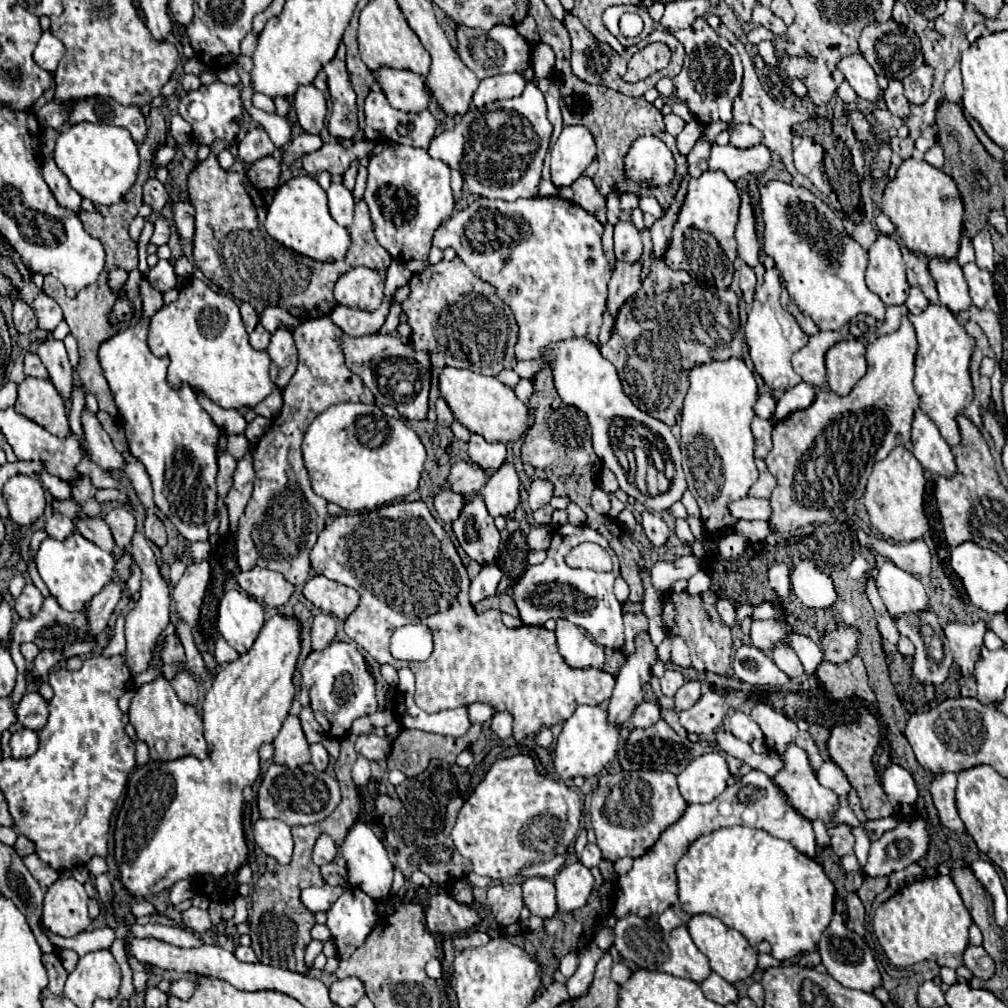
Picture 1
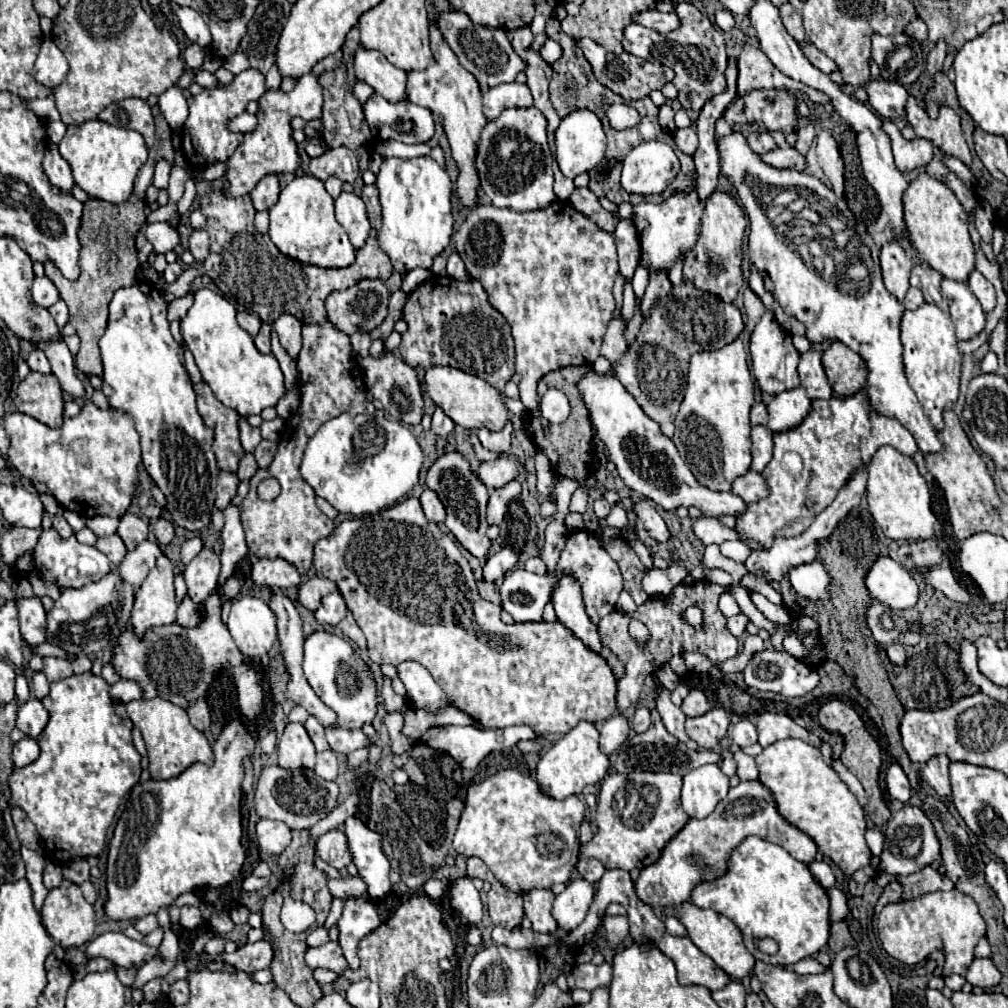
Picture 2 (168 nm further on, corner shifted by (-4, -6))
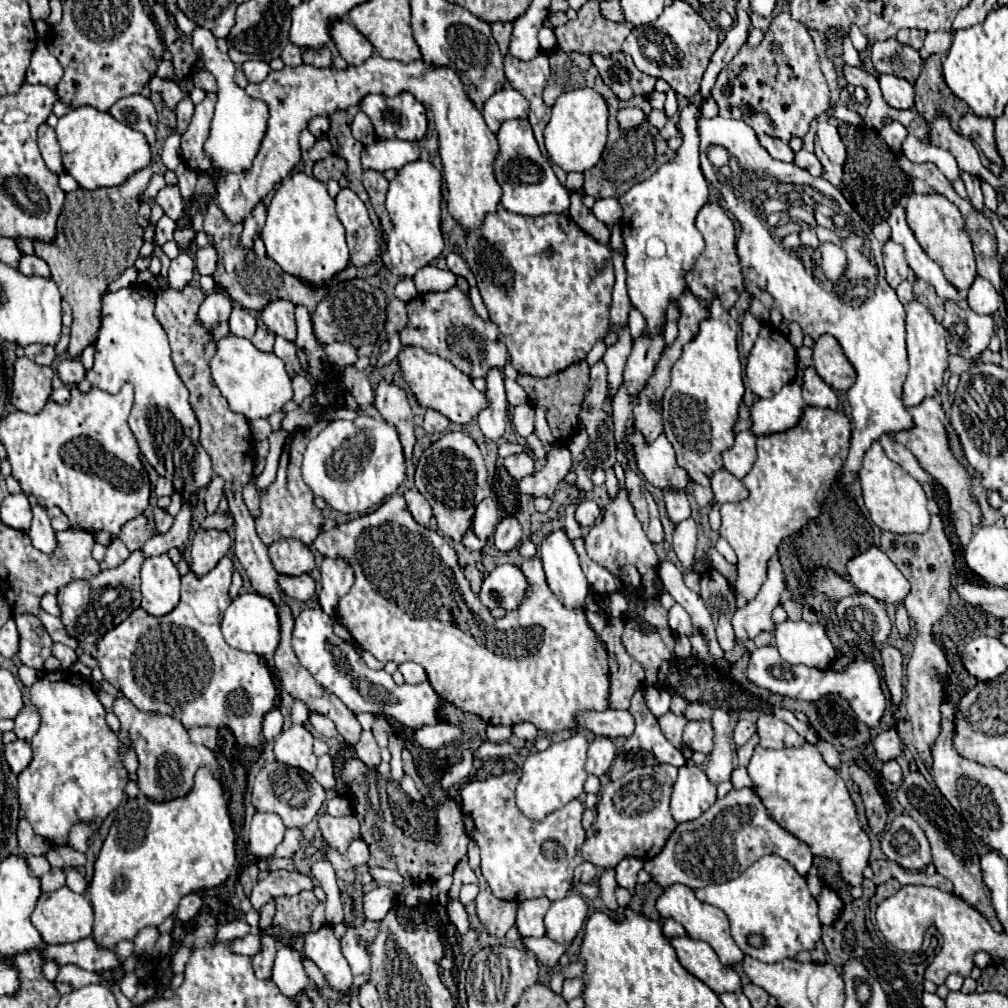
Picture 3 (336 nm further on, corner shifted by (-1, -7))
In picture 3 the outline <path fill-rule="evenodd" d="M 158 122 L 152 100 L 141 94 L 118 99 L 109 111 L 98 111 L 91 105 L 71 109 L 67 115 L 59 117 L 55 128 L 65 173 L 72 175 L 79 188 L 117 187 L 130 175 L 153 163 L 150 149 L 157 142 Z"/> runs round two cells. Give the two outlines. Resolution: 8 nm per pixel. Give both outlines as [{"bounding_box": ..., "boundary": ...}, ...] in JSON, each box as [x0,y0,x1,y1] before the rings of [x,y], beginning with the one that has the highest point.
[{"bounding_box":[109,94,159,145],"boundary":[[[141,94],[129,95],[113,103],[109,112],[119,123],[143,133],[150,145],[156,145],[159,119],[151,99],[142,97]]]},{"bounding_box":[55,105,153,188],"boundary":[[[91,105],[75,107],[67,115],[59,117],[55,133],[65,173],[72,175],[79,188],[117,187],[130,175],[153,163],[150,159],[153,147],[143,133],[119,123],[109,111],[98,111]]]}]

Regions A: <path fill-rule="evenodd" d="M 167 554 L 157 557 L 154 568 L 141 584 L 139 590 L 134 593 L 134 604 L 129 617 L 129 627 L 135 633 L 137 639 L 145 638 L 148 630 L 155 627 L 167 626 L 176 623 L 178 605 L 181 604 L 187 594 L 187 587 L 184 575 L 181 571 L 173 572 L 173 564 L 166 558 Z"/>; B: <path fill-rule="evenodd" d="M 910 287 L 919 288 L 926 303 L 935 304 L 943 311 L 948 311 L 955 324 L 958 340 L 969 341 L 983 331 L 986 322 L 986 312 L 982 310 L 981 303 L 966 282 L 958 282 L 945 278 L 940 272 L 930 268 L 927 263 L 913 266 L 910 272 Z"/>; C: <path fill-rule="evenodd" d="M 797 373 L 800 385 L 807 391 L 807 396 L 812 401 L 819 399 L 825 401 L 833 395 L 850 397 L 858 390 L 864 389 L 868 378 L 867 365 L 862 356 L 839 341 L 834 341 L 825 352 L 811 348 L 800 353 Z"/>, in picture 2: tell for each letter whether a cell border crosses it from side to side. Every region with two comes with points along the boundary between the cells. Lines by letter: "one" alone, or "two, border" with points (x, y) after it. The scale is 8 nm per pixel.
A: two, border (175, 573), (173, 586), (175, 601), (178, 604)
B: two, border (944, 277), (939, 284), (941, 294), (947, 302), (948, 310)
C: two, border (823, 352), (820, 362), (834, 394)

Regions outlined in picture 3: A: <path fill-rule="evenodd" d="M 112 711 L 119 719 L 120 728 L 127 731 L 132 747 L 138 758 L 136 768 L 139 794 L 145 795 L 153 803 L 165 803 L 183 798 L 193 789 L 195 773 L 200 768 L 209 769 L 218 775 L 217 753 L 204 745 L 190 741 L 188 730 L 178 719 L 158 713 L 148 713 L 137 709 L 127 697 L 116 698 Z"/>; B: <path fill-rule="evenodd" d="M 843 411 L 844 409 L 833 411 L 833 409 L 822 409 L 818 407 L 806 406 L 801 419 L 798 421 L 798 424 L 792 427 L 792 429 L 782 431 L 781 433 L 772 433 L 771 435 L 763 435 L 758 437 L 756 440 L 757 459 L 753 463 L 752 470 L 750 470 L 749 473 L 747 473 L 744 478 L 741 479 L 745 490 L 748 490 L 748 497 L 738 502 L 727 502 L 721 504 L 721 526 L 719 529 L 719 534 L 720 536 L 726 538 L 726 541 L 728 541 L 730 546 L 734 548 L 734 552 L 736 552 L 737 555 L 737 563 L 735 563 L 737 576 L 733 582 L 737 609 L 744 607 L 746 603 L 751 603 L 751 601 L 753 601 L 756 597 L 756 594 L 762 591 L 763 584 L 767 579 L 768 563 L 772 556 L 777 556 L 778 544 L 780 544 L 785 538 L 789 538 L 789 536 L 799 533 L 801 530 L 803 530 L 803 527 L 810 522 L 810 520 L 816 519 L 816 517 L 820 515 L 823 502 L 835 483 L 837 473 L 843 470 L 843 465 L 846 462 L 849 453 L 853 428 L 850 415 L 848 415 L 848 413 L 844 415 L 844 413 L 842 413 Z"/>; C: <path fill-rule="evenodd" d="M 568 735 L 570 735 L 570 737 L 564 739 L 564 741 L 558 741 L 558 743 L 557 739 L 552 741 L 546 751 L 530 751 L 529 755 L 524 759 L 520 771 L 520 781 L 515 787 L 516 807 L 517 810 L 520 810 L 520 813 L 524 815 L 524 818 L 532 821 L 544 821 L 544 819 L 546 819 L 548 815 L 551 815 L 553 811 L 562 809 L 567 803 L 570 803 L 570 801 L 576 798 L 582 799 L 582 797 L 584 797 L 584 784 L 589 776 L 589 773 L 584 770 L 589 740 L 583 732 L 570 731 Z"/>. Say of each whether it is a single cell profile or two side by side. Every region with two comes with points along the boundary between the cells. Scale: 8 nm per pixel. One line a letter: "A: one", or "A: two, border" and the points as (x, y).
A: one
B: one
C: one

